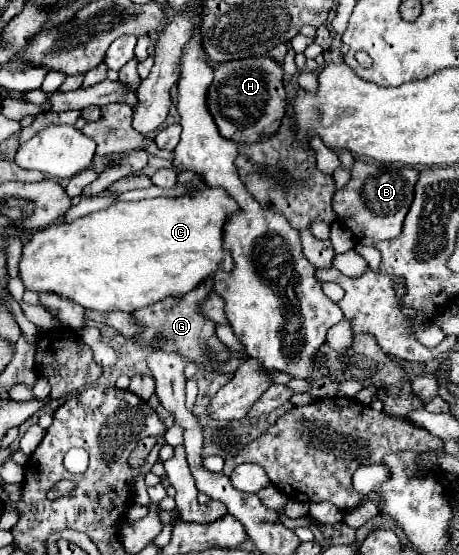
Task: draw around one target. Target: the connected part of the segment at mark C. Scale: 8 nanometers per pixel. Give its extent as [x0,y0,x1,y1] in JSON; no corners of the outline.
[19,186,237,312]

